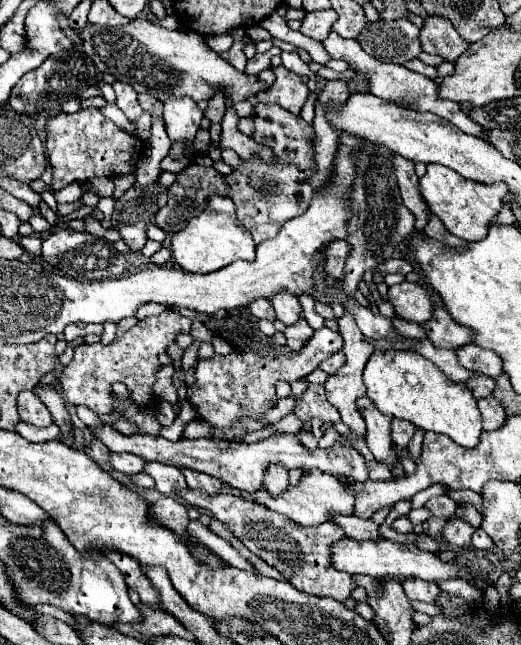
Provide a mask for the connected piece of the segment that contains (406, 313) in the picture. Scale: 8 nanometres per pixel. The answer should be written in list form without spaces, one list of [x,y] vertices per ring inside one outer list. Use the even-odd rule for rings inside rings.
[[[400,283],[390,287],[390,303],[398,317],[414,323],[426,323],[434,315],[434,303],[420,283]]]

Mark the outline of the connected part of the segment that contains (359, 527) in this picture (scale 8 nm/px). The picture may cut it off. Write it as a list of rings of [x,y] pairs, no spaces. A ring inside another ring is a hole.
[[[336,515],[334,523],[338,523],[348,533],[348,537],[352,537],[356,541],[370,541],[370,539],[376,541],[376,539],[382,539],[380,527],[374,521],[370,521],[370,519],[364,521],[360,517],[356,517],[356,515],[350,515],[350,517]]]

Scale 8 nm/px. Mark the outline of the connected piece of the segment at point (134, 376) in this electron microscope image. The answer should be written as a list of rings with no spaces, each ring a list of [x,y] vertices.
[[[164,311],[158,317],[146,317],[138,321],[132,329],[128,329],[122,335],[122,339],[112,341],[110,345],[102,345],[102,343],[78,345],[74,349],[72,361],[60,373],[60,385],[62,385],[64,399],[76,407],[86,405],[98,415],[108,415],[112,411],[110,387],[114,381],[122,381],[130,389],[132,399],[140,407],[146,407],[146,405],[150,407],[154,401],[154,395],[152,395],[154,373],[160,367],[156,355],[164,353],[168,343],[180,331],[188,331],[190,325],[192,321],[188,317],[182,317],[178,311]]]

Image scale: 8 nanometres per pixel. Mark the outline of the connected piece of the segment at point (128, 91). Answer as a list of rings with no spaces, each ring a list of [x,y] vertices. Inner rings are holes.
[[[114,81],[112,83],[114,91],[116,91],[116,105],[124,111],[124,115],[130,121],[138,121],[144,113],[144,109],[140,107],[138,99],[136,99],[136,91],[130,83],[122,83],[122,81]]]

